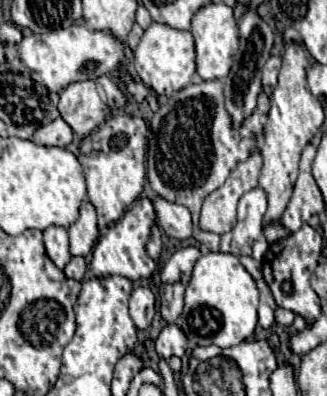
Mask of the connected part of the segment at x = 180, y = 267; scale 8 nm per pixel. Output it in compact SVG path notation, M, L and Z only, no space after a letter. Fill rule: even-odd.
M195 246L179 248L167 260L167 264L161 268L161 276L159 276L161 282L163 284L175 284L175 282L187 284L189 278L191 278L191 270L193 270L193 266L195 266L199 256L201 256L201 252Z

